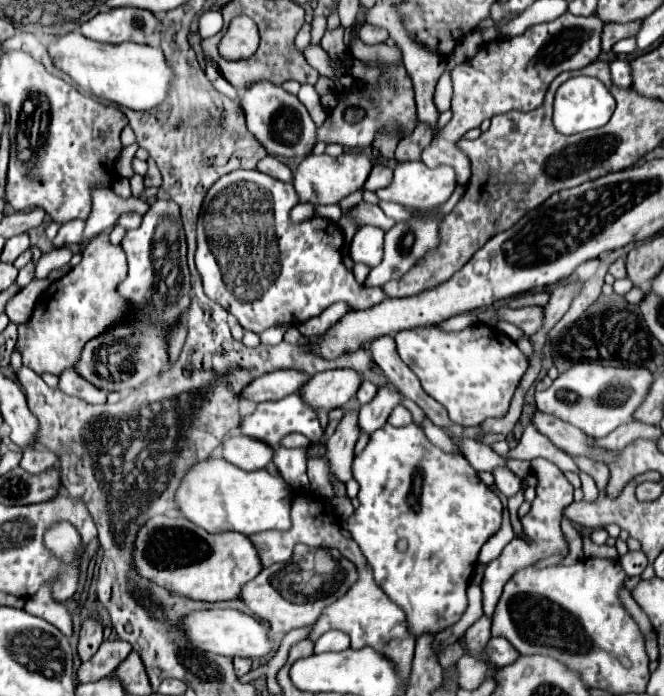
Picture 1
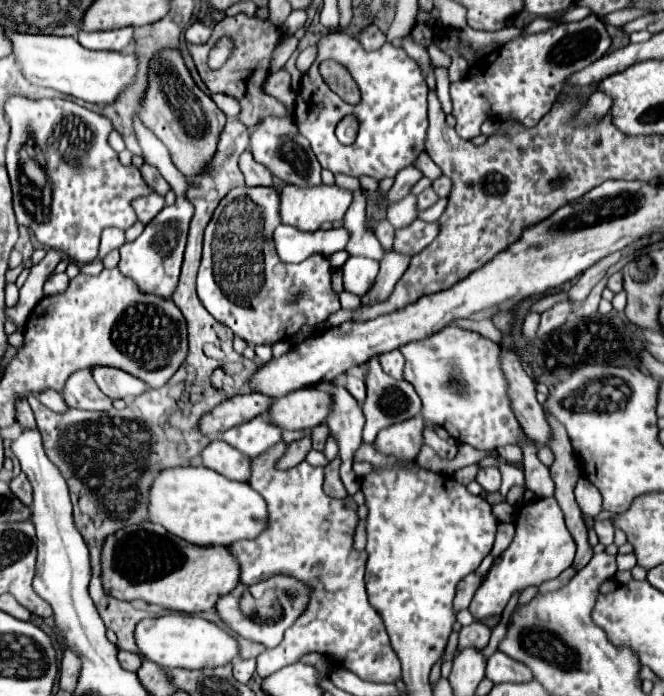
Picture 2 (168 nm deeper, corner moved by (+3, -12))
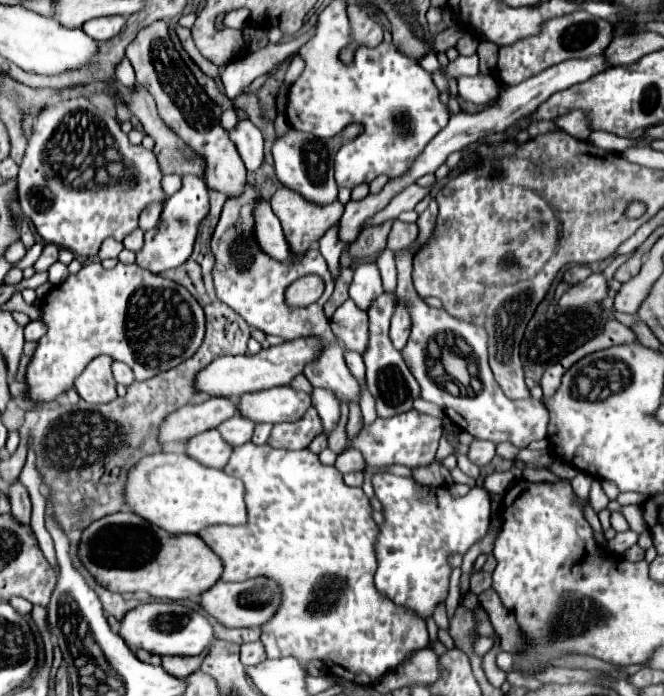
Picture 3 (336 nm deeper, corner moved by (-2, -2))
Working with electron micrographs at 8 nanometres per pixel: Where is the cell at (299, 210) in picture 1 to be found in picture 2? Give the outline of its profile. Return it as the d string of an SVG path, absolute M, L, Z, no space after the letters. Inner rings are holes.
M289 224L277 226L275 234L275 248L283 262L303 262L311 254L331 256L337 250L343 250L349 234L343 228L333 230L317 230L317 232L301 232Z

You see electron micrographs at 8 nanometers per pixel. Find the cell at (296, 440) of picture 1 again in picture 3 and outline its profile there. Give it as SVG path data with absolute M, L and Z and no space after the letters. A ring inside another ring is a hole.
M314 406L308 408L308 412L294 420L294 422L282 422L276 424L268 436L268 444L272 448L284 448L284 450L304 450L316 438L322 434L322 420Z

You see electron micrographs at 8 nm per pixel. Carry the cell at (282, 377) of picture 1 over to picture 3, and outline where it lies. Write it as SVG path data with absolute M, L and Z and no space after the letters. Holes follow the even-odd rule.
M210 398L200 404L186 404L164 418L158 428L158 442L166 446L170 442L188 440L204 430L216 428L224 418L236 414L236 400L230 398Z

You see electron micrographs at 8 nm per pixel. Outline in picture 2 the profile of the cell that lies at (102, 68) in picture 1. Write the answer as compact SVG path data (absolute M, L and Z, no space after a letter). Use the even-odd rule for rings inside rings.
M7 32L17 62L25 78L33 84L59 90L67 96L91 104L113 104L133 82L129 72L137 72L137 54L133 52L95 52L83 48L73 36L45 36Z

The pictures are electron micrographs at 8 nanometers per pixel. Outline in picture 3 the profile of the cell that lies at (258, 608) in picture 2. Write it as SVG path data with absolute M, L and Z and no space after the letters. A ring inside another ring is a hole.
M254 578L236 584L216 582L216 586L200 594L200 606L226 628L252 628L262 626L262 622L276 612L276 606L280 606L280 590L276 590L276 584L268 582L266 578Z

